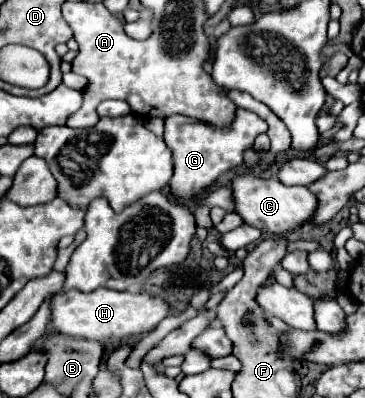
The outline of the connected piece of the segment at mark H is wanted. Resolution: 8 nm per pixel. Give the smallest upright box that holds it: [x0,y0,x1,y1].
[52,288,170,340]

